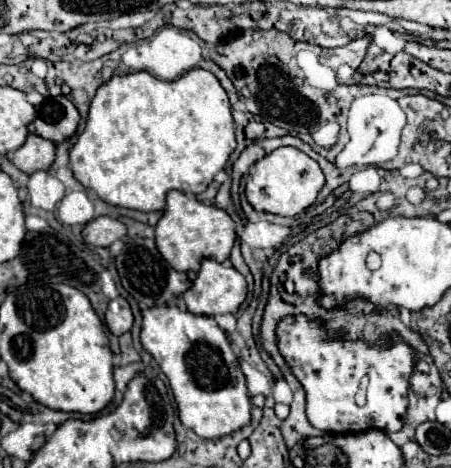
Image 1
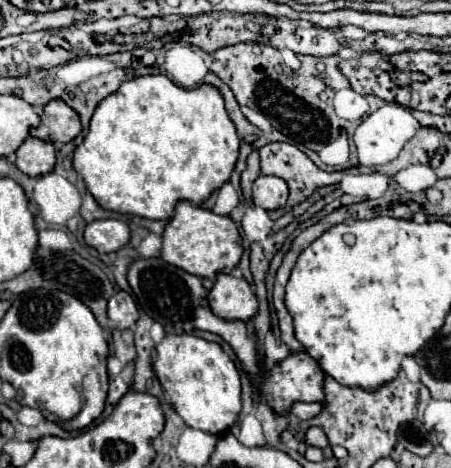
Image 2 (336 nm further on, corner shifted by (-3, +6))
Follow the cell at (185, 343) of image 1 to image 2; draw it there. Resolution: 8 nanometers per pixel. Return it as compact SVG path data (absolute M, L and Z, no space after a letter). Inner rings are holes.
M166 334L166 338L156 344L152 368L160 386L170 396L178 416L190 428L222 434L238 420L242 410L240 374L220 344L192 334Z

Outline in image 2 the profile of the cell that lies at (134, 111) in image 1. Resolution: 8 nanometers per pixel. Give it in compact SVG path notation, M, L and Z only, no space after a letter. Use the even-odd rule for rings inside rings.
M150 74L126 80L114 94L98 104L90 120L88 136L78 150L74 150L74 170L82 174L86 188L104 210L136 214L150 220L170 220L178 200L202 204L214 190L230 180L238 160L238 146L240 140L234 122L230 122L224 98L216 86L202 84L186 90L164 74Z

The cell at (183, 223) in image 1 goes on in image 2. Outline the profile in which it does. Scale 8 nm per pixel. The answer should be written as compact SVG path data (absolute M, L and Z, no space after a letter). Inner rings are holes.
M186 200L176 204L174 218L166 224L162 234L162 258L168 264L174 264L194 276L216 280L220 272L230 274L232 268L240 262L242 244L236 222L230 216L214 214L212 210L194 206Z

